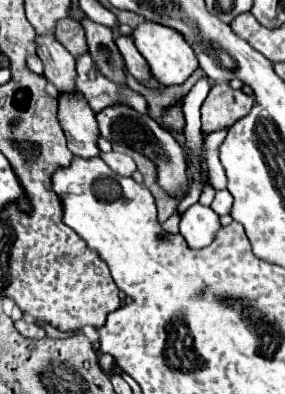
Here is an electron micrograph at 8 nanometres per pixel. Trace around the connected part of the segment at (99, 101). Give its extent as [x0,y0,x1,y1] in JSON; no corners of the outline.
[75,52,148,114]

